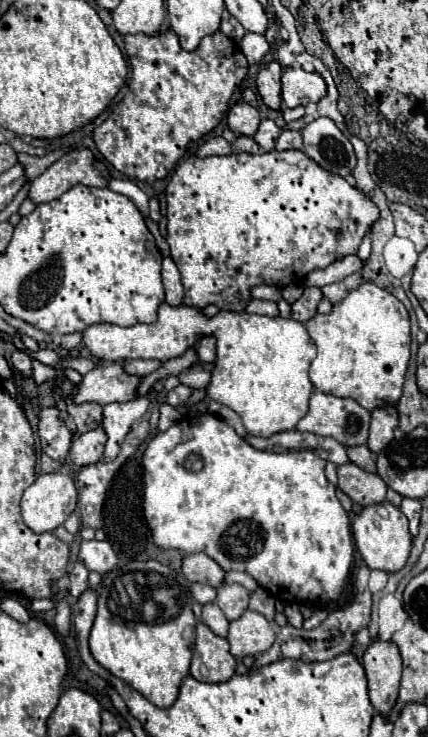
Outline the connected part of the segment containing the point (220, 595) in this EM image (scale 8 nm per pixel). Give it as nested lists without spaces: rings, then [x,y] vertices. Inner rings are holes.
[[[237,583],[233,585],[223,585],[217,589],[217,601],[215,601],[225,617],[229,621],[235,621],[243,615],[243,611],[249,605],[249,591]]]

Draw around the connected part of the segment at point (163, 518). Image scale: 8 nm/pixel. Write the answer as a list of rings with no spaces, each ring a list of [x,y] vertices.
[[[211,413],[199,415],[199,417],[185,417],[171,425],[167,431],[157,433],[145,453],[143,453],[143,467],[145,467],[145,493],[143,493],[143,513],[145,521],[151,529],[153,541],[161,549],[179,549],[183,553],[207,553],[223,571],[245,571],[249,573],[263,589],[267,589],[273,597],[279,597],[283,601],[307,601],[315,605],[331,605],[337,603],[345,591],[349,569],[353,563],[353,539],[351,539],[351,527],[349,527],[349,515],[341,507],[335,487],[325,477],[325,461],[319,459],[313,451],[297,451],[297,453],[273,453],[273,451],[259,451],[241,439],[233,427],[229,427],[225,421],[217,419]]]

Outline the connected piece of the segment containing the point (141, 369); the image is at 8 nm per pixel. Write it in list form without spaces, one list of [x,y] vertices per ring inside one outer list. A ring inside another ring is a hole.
[[[135,359],[135,361],[123,361],[125,363],[125,371],[133,371],[133,375],[149,375],[153,373],[157,367],[161,367],[161,361],[141,361],[141,359]]]

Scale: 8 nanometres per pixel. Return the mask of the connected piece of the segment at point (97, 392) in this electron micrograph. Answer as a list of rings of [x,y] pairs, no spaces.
[[[103,363],[101,367],[89,371],[81,381],[81,391],[77,391],[77,405],[95,401],[99,405],[107,403],[125,403],[135,399],[139,377],[127,375],[121,369],[121,363]]]

